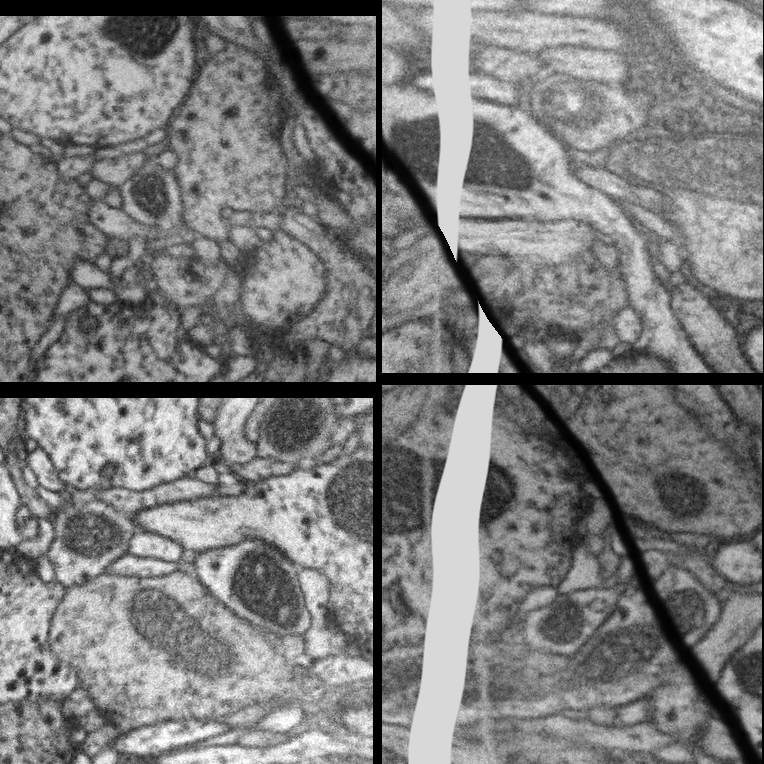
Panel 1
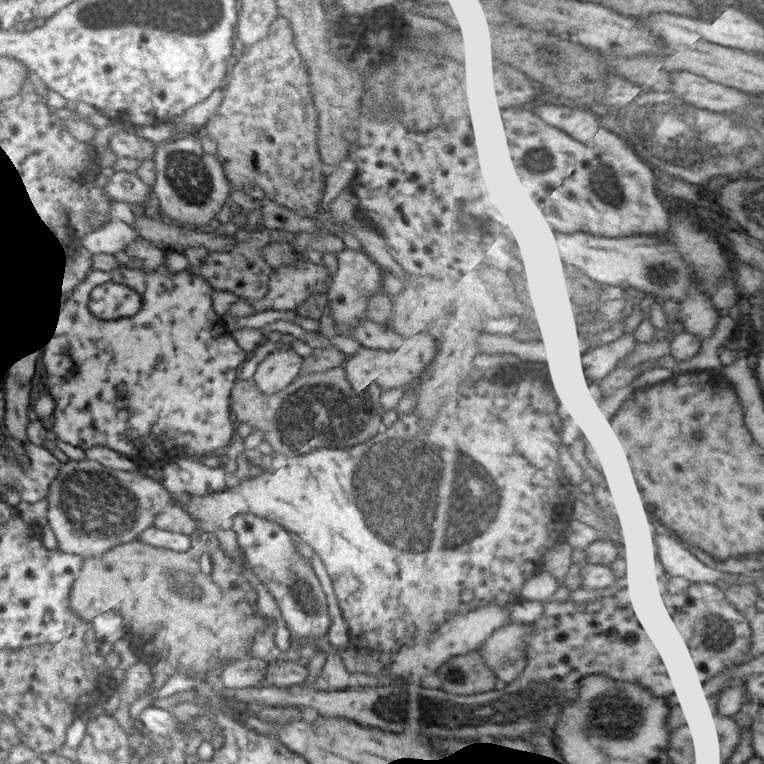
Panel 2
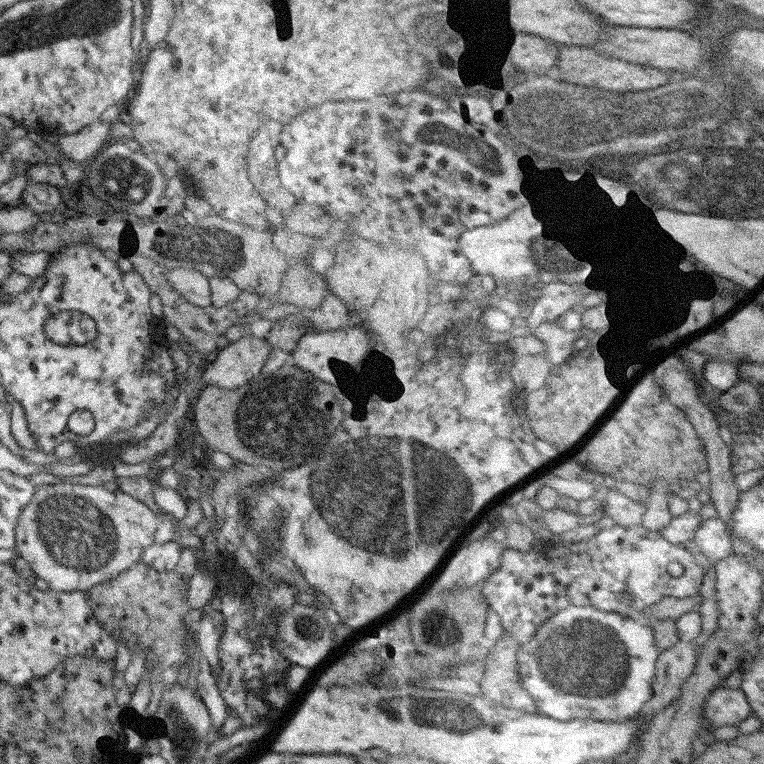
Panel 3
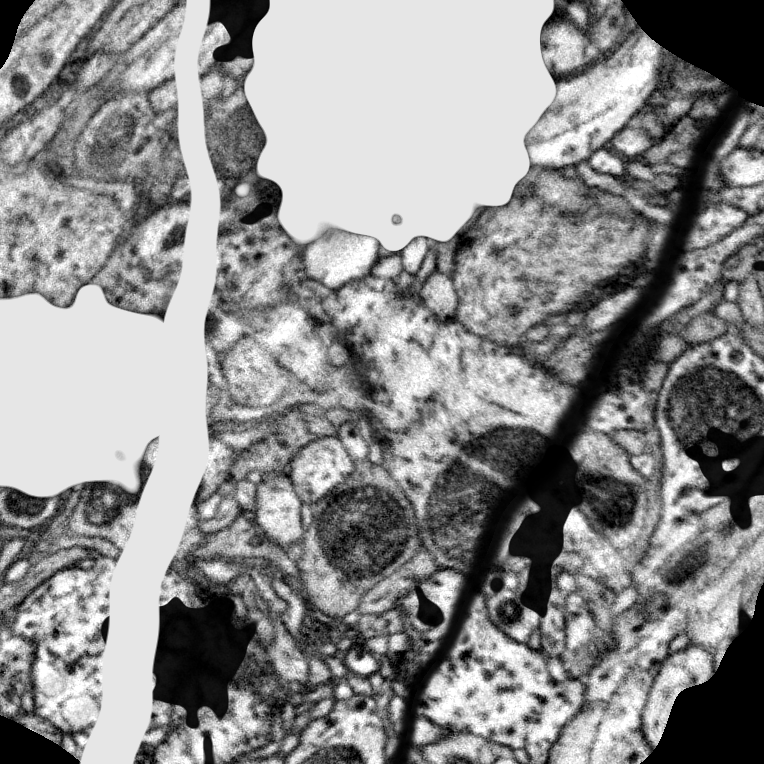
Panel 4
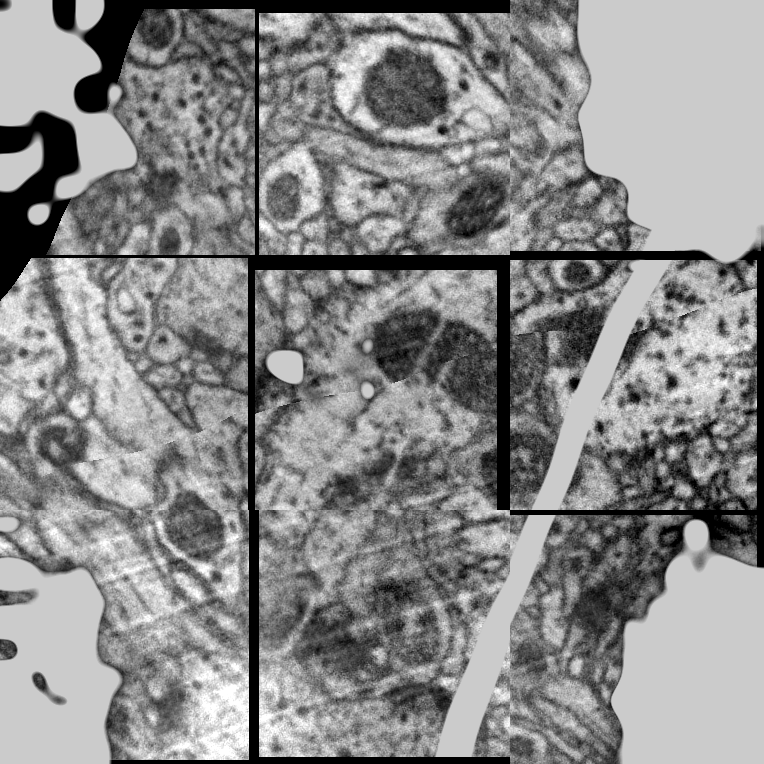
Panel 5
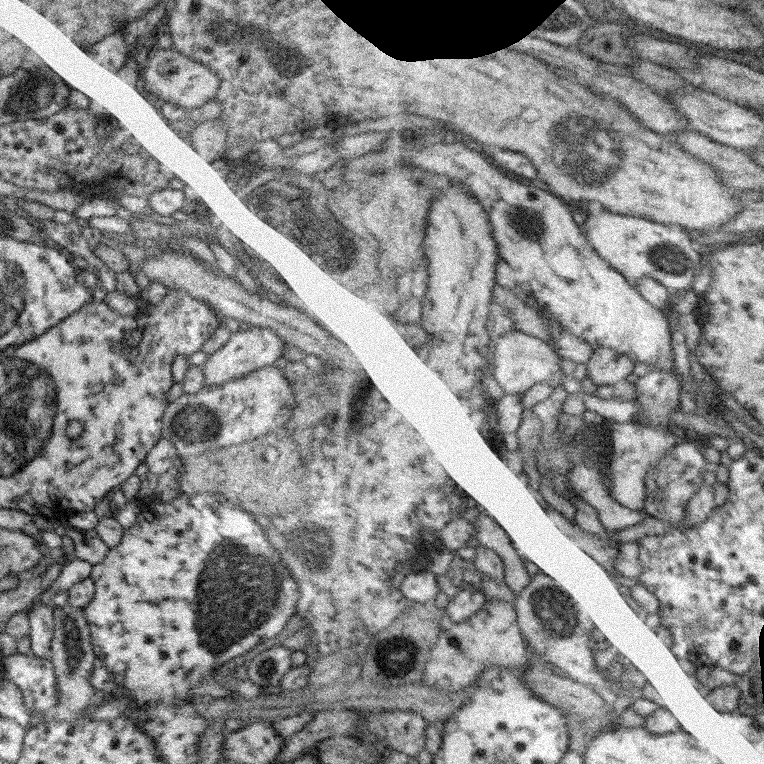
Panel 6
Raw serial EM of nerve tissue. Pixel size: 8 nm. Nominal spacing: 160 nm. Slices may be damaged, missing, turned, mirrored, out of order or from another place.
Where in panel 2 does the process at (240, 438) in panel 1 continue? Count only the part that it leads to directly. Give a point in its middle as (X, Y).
(280, 368)

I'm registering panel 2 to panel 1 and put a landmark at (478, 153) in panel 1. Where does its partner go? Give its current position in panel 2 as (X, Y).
(544, 178)

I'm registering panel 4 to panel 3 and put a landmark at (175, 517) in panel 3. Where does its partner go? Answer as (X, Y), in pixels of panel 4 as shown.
(374, 683)

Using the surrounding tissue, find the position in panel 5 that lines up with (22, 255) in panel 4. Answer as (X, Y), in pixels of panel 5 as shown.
(277, 741)

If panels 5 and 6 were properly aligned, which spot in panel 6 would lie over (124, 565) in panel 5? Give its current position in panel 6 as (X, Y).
(571, 156)

